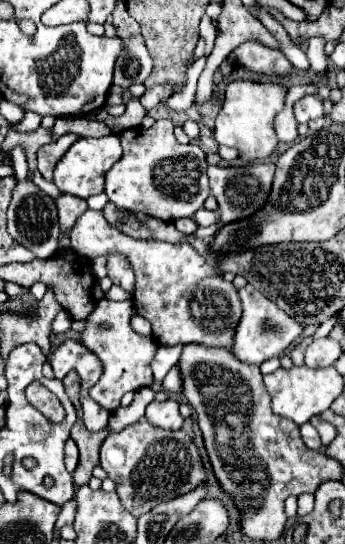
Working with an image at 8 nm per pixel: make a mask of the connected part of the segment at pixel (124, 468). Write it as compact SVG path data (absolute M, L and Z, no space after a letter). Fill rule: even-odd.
M144 418L120 432L108 434L100 450L100 466L108 472L108 478L116 482L116 494L122 506L136 518L150 512L160 502L192 492L206 478L200 454L184 430L164 432L160 428L152 428Z

